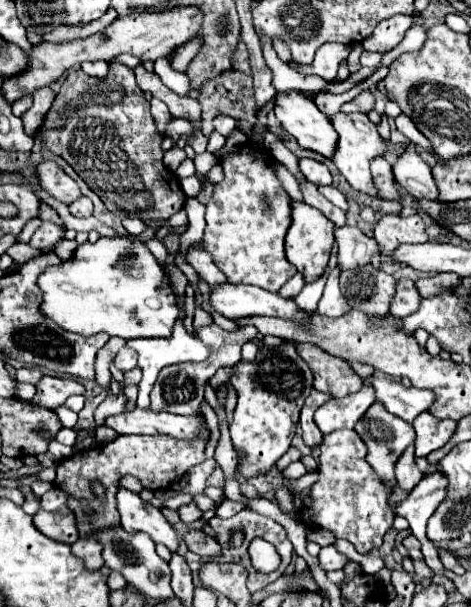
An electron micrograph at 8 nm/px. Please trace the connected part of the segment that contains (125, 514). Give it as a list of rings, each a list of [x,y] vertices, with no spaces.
[[[123,487],[117,493],[117,505],[123,529],[147,533],[155,543],[163,543],[171,553],[177,553],[179,535],[157,507],[147,505],[139,495]]]

